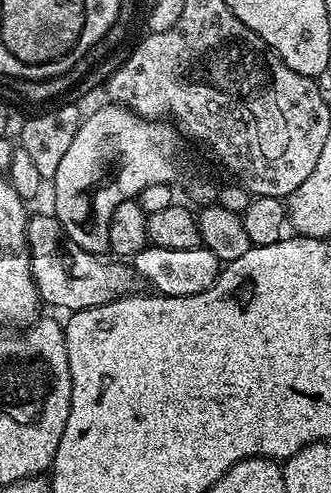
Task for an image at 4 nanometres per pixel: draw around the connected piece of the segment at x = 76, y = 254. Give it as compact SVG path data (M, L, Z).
M53 214L28 217L25 229L31 258L31 274L46 305L54 304L57 308L69 308L70 313L84 308L103 306L138 291L139 277L132 267L125 262L108 264L105 258L95 253L88 253L82 247L65 236L61 224Z

